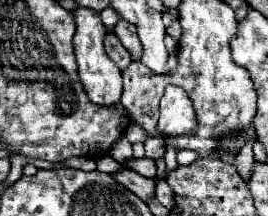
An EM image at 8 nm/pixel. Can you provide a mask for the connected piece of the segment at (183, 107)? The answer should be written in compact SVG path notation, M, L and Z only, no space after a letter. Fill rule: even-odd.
M167 85L165 93L161 97L161 117L157 131L165 139L165 163L167 173L175 169L177 165L177 153L179 147L173 145L173 141L185 133L193 133L197 125L195 109L191 105L191 99L187 97L185 89L179 89L175 85Z

